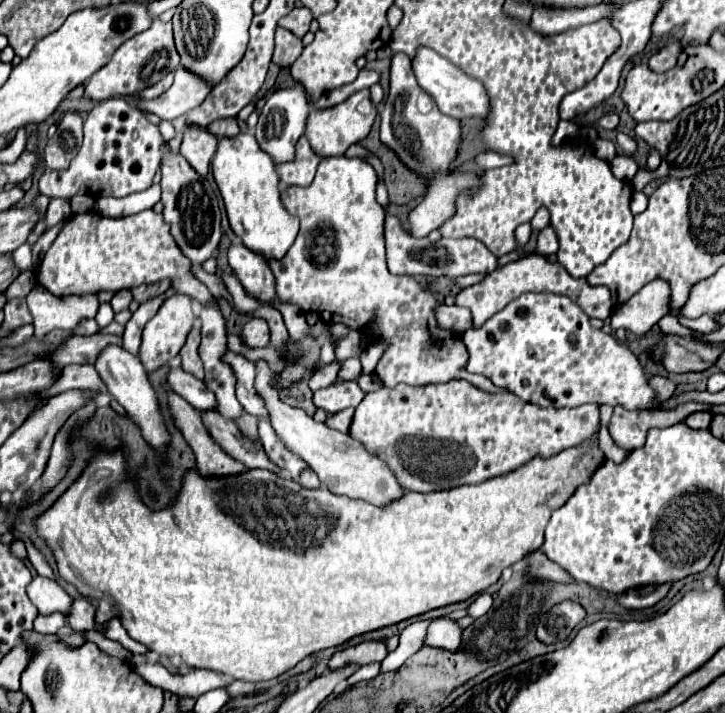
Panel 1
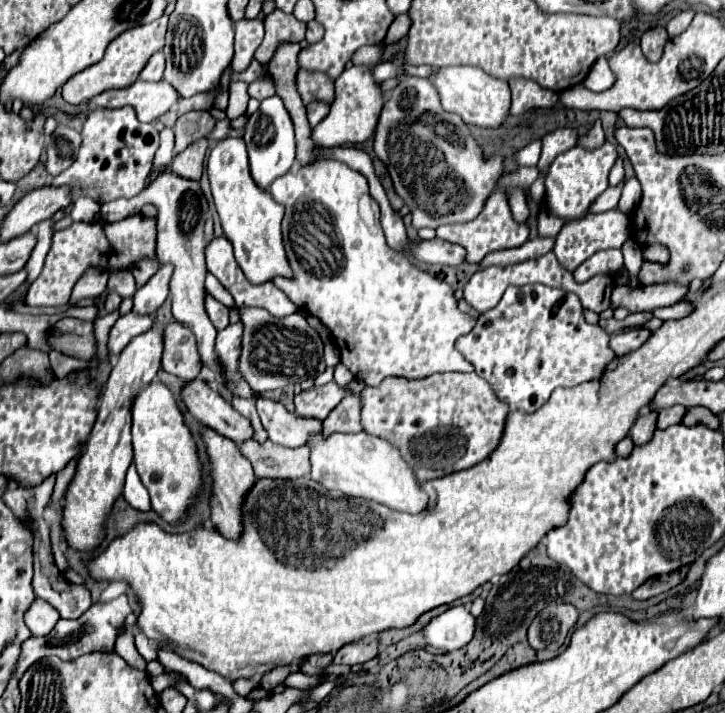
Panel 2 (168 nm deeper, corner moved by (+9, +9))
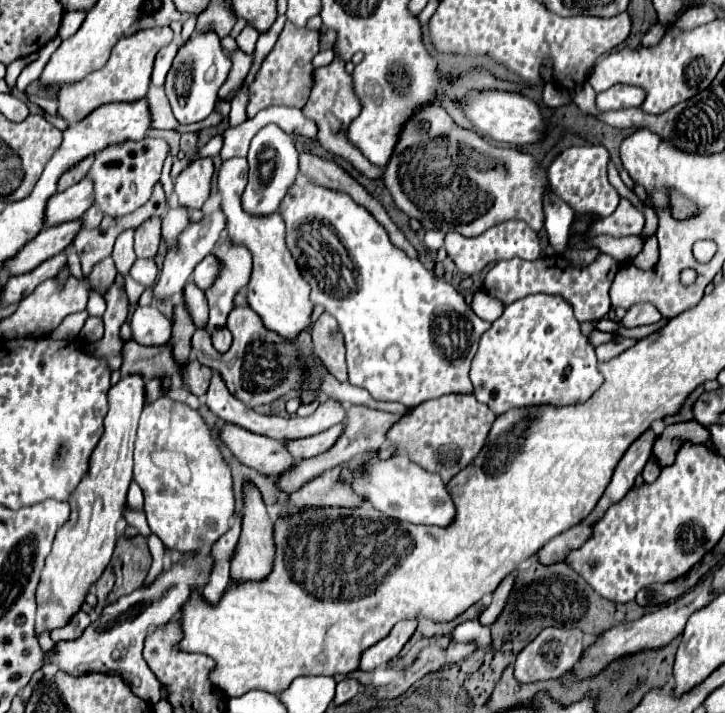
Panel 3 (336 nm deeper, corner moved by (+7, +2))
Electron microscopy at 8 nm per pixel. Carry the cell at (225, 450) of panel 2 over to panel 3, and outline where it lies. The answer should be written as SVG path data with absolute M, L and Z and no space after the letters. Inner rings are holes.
M246 483L246 499L244 499L244 519L242 519L242 535L236 545L234 561L232 561L232 579L234 581L264 581L270 575L274 563L274 537L272 537L272 521L266 513L260 491Z

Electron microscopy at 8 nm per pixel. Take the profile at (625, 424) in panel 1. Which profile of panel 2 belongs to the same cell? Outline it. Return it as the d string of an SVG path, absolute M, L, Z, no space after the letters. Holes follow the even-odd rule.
M650 410L648 414L636 418L636 422L628 434L634 440L634 444L646 444L652 438L652 434L656 430L656 418L658 418L656 410Z

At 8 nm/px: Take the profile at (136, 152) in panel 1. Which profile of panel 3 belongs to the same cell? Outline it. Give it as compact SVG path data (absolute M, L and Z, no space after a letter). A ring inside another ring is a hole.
M142 139L142 141L126 141L122 145L112 145L100 151L94 159L94 165L88 177L94 181L94 205L104 215L120 217L134 213L142 207L150 195L154 185L160 181L162 165L166 161L170 147L164 139Z

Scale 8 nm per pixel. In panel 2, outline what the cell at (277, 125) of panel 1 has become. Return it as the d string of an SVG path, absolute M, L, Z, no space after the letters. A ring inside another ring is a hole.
M270 96L264 98L260 102L260 108L256 110L256 114L252 114L246 122L246 130L244 130L244 140L248 146L248 154L250 154L250 172L252 178L256 178L256 184L260 188L268 188L272 184L272 180L276 180L278 176L286 174L294 162L294 126L292 126L292 118L282 102L282 98Z

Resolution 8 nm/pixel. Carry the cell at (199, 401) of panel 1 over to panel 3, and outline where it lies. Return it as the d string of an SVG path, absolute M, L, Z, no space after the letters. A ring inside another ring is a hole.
M220 425L220 435L230 451L250 469L266 475L280 477L288 469L294 467L296 459L284 449L282 441L248 433L246 429L238 429L238 425Z

